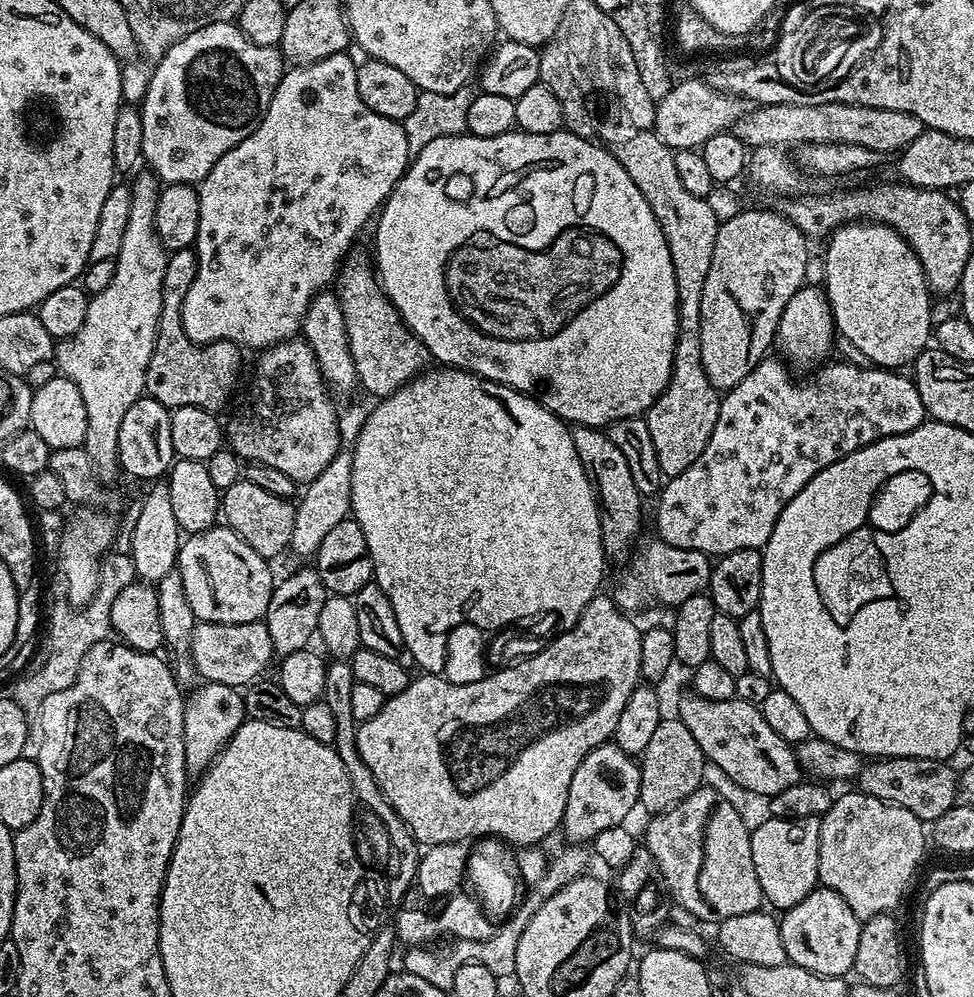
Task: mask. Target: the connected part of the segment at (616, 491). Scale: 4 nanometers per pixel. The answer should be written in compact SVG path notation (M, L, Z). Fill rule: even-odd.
M573 425L571 429L574 448L600 505L600 533L603 536L604 553L611 561L627 561L637 543L636 538L642 526L644 503L640 491L634 486L630 466L627 465L626 458L620 453L618 446L610 440L607 431L584 425Z

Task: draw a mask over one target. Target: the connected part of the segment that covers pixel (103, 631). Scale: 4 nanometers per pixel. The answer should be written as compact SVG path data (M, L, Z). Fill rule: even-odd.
M112 550L107 553L100 561L100 581L98 582L98 590L94 594L94 598L90 598L88 604L82 607L76 607L68 601L67 595L60 594L57 600L50 604L50 610L46 612L46 648L44 650L44 658L38 666L31 668L30 672L26 673L24 679L14 686L12 699L23 710L24 714L30 718L35 717L42 706L42 702L52 694L58 693L60 690L73 684L74 678L77 677L77 672L80 669L82 658L89 652L91 646L96 645L100 641L107 640L111 637L112 623L110 622L110 609L114 606L114 598L118 598L118 594L122 594L122 590L126 586L130 586L137 579L136 571L134 570L134 562L131 555L127 551L116 552Z

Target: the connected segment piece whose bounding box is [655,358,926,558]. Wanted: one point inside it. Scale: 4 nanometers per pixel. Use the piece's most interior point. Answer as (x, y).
(773, 434)

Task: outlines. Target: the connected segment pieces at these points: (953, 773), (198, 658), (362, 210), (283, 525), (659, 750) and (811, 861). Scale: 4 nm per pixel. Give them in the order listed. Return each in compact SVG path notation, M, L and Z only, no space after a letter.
M886 756L872 758L865 763L858 777L859 791L887 804L896 804L910 810L918 819L931 822L942 818L958 802L958 772L946 760L914 758L913 756Z
M255 620L245 624L197 623L190 645L190 663L195 675L209 684L225 684L234 689L247 686L263 677L268 663L274 660L267 623Z
M342 51L330 58L322 58L322 62L314 62L310 66L289 67L274 90L274 98L270 98L268 113L262 118L258 130L238 142L238 146L226 150L226 154L222 154L222 158L214 162L210 174L206 174L206 178L200 181L200 217L194 245L198 258L198 274L194 274L194 282L186 294L186 302L182 302L182 326L186 330L186 338L196 344L233 340L241 349L263 350L273 348L284 340L293 339L301 331L301 324L311 300L335 281L345 256L353 251L352 239L367 226L368 219L370 224L394 190L394 186L404 177L404 171L410 163L410 153L403 123L382 118L382 114L374 114L374 110L370 110L370 106L362 102L358 94L357 61L351 60L348 55L347 51Z
M243 478L222 492L223 523L233 528L242 538L242 542L250 546L250 550L265 558L273 558L283 548L285 551L291 545L295 513L296 506L292 500L283 500L278 498L278 494L269 494L259 486L254 486L254 482Z
M678 718L661 719L658 730L650 737L646 750L638 757L640 765L640 799L639 807L645 808L648 814L659 814L667 808L673 808L678 802L690 798L694 790L705 783L704 768L706 761L702 754L702 746L694 742L690 730Z
M820 817L801 820L773 820L764 818L760 825L751 829L750 855L754 858L754 874L758 874L758 886L762 886L765 901L779 910L798 906L806 894L810 894L820 884L818 874L818 842L820 841Z

